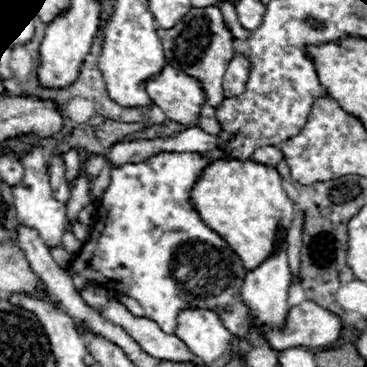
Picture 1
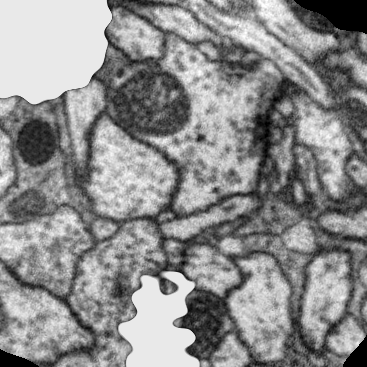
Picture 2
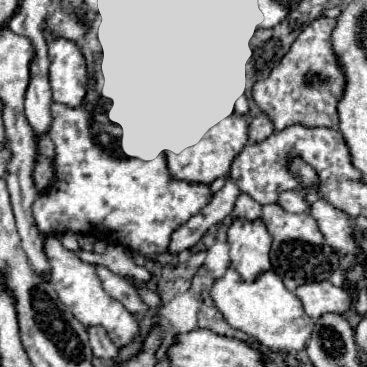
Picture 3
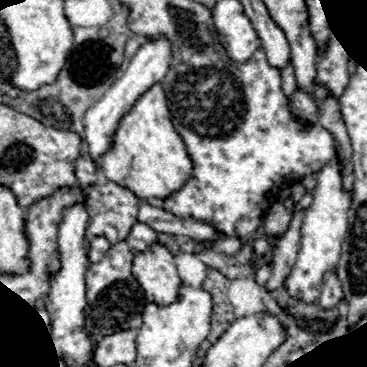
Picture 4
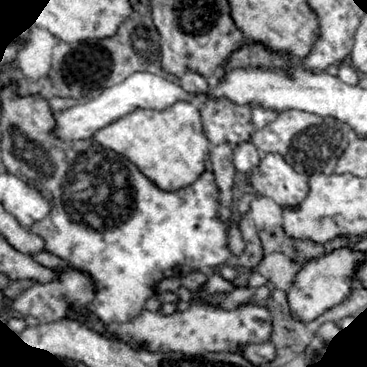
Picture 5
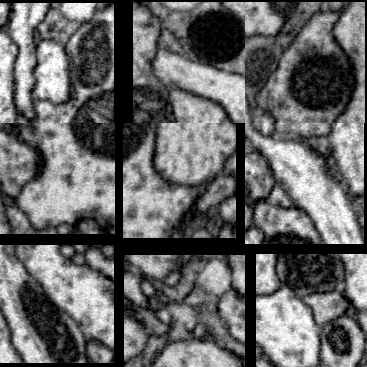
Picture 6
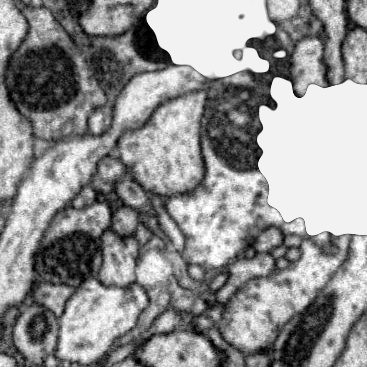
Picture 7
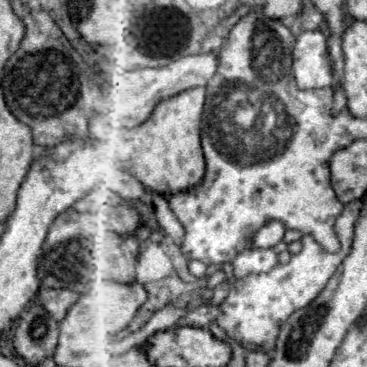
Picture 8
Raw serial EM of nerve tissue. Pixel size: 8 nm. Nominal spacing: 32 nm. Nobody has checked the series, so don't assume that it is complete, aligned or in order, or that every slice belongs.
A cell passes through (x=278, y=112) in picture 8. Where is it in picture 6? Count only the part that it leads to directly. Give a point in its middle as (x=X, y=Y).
(x=98, y=165)

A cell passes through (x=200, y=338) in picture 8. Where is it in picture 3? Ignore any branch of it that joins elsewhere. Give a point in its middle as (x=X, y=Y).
(x=208, y=358)

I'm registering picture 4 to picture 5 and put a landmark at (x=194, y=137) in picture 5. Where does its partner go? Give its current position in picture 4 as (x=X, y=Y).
(x=135, y=184)

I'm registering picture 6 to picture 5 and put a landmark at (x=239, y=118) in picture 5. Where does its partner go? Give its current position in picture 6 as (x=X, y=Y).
(x=265, y=181)

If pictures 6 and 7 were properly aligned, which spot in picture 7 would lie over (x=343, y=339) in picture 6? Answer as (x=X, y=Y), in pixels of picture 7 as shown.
(x=34, y=330)

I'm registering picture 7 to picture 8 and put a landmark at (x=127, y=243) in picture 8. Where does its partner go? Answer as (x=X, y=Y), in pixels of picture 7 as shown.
(x=128, y=248)

